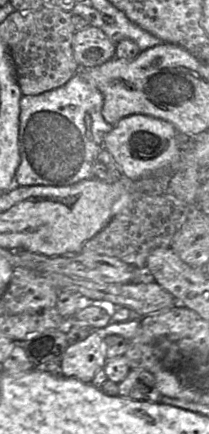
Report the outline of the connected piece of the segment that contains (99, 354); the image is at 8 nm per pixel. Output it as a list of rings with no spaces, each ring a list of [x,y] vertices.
[[[95,331],[85,340],[68,346],[61,367],[65,377],[91,383],[106,362],[104,336]]]

